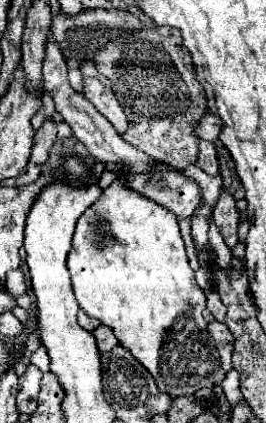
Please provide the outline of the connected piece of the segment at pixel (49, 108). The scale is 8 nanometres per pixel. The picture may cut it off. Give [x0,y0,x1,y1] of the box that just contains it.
[31,92,55,131]

